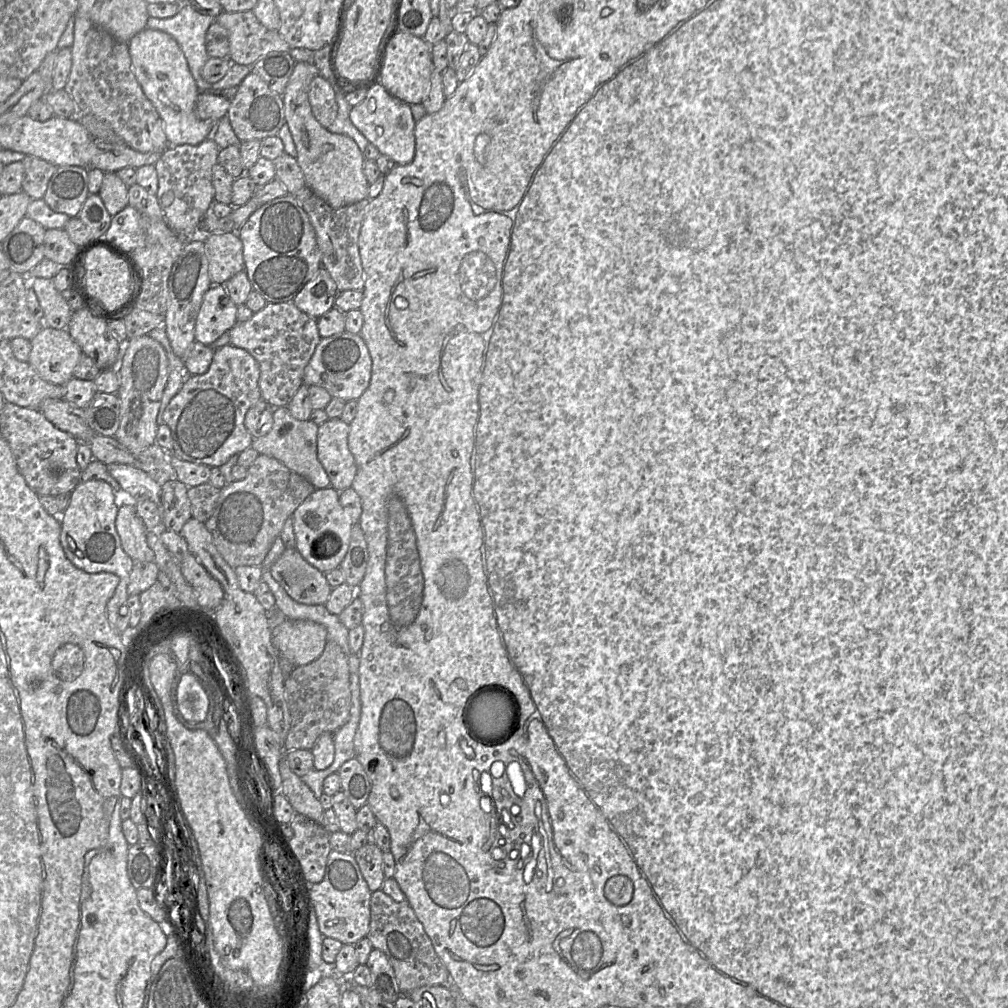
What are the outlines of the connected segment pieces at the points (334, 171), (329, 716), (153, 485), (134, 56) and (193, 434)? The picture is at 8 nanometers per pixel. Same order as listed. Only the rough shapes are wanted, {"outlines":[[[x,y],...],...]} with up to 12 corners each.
{"outlines":[[[296,62],[282,95],[306,186],[333,208],[368,197],[364,156],[308,99]],[[336,642],[293,668],[284,751],[311,750],[349,718],[347,656]],[[126,464],[107,466],[128,500],[160,506],[161,486]],[[146,27],[127,44],[169,146],[197,145],[218,121],[177,41]],[[232,344],[186,375],[171,454],[220,467],[249,448],[259,364]]]}

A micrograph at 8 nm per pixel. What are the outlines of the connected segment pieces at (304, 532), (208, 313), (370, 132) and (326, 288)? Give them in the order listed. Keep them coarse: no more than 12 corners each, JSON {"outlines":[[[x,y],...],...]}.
{"outlines":[[[331,486],[291,518],[296,549],[324,574],[347,553],[351,518]],[[223,284],[205,292],[195,341],[211,345],[237,323]],[[381,85],[351,108],[353,125],[398,165],[415,157],[410,105]],[[320,267],[292,302],[318,319],[335,307],[338,292]]]}

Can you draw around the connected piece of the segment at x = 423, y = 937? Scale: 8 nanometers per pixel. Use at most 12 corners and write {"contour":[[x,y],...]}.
{"contour":[[371,892],[366,938],[401,995],[449,987],[449,972],[407,900]]}

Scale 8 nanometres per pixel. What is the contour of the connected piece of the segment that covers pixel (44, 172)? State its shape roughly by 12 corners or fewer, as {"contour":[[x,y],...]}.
{"contour":[[29,155],[22,190],[31,199],[42,199],[57,167]]}

